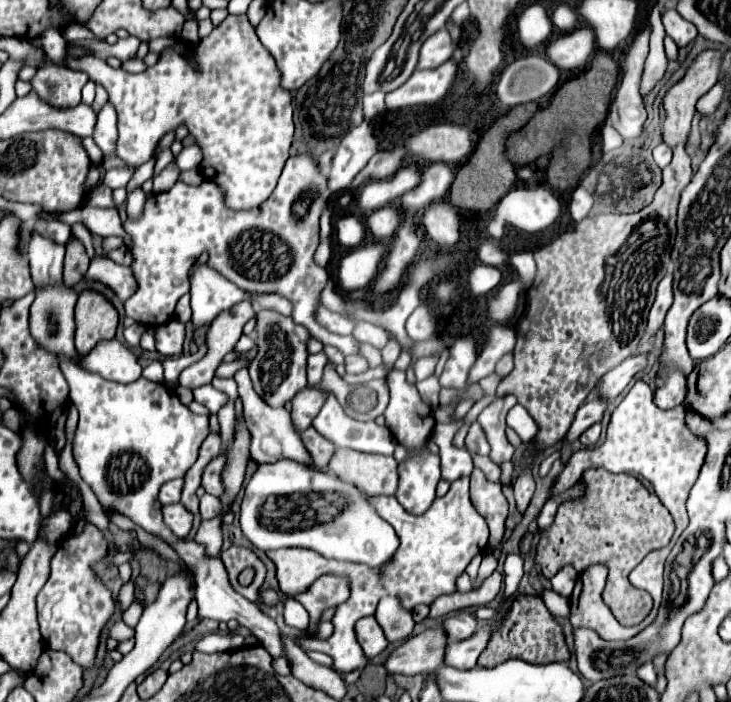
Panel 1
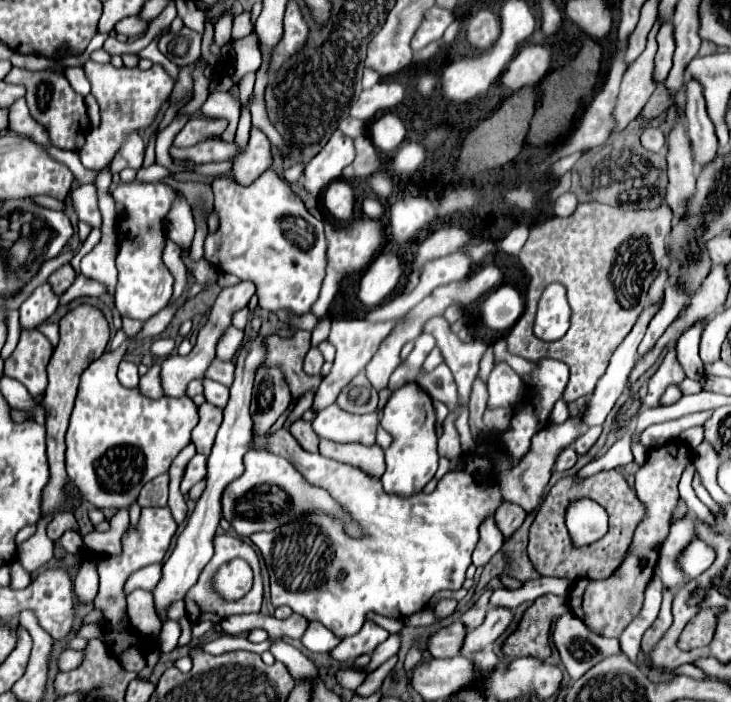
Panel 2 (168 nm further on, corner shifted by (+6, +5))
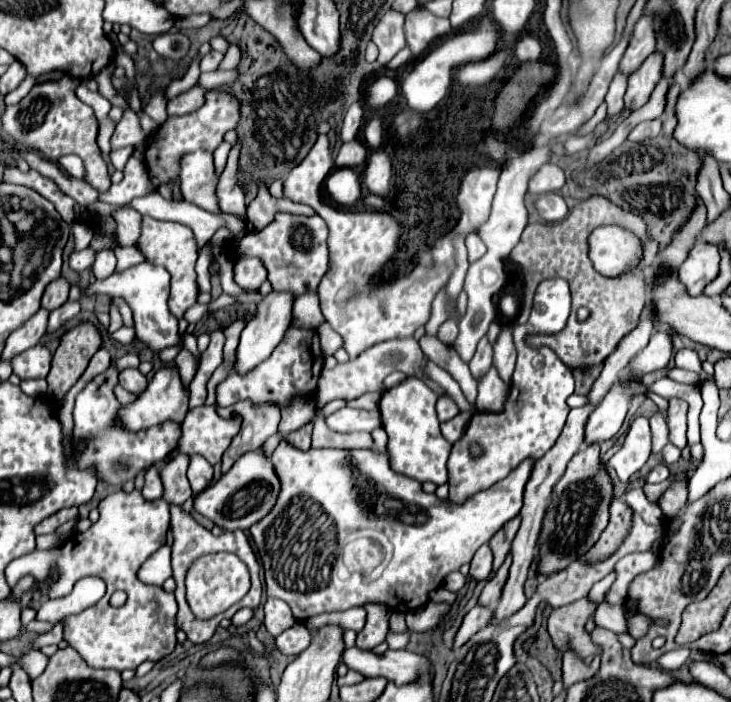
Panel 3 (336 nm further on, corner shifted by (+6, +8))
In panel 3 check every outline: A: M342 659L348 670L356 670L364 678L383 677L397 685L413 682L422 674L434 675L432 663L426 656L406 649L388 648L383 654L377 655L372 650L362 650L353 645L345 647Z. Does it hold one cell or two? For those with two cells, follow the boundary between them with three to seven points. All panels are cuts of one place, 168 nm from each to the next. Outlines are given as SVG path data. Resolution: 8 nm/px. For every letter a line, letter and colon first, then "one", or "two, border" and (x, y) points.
A: one

